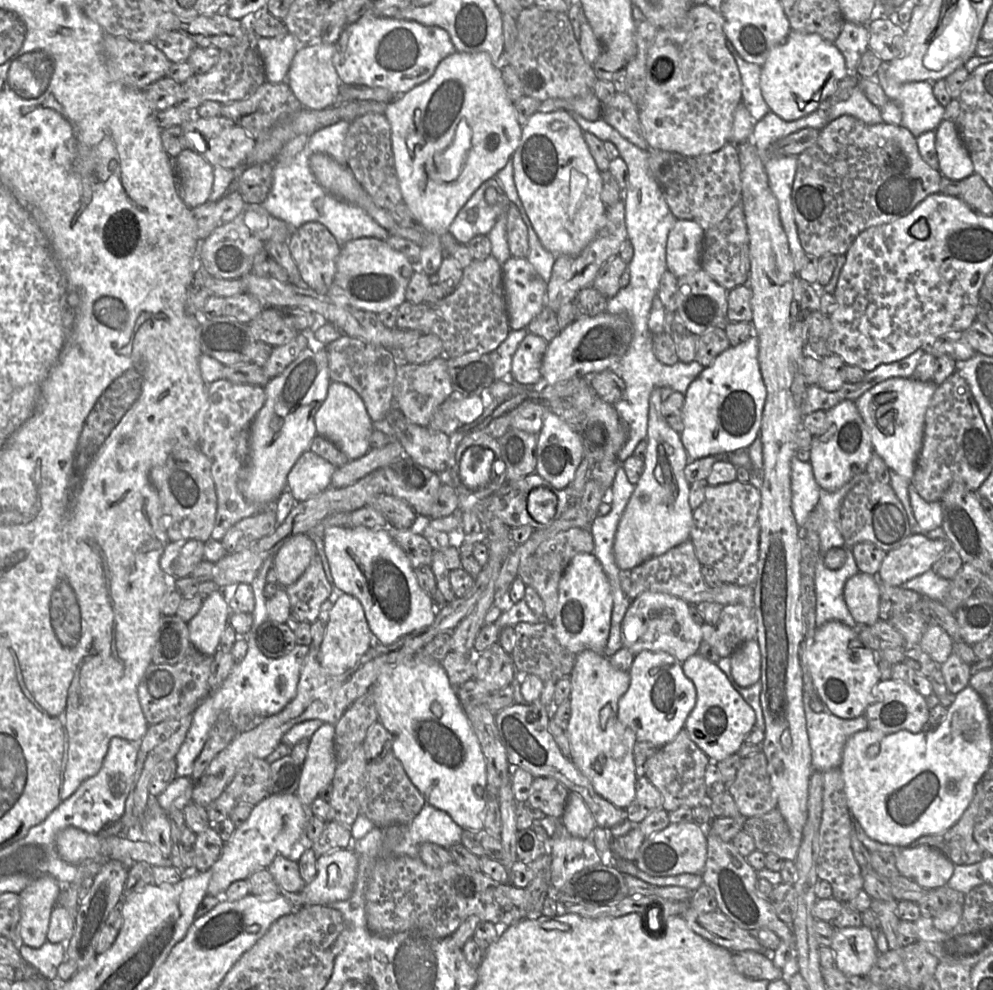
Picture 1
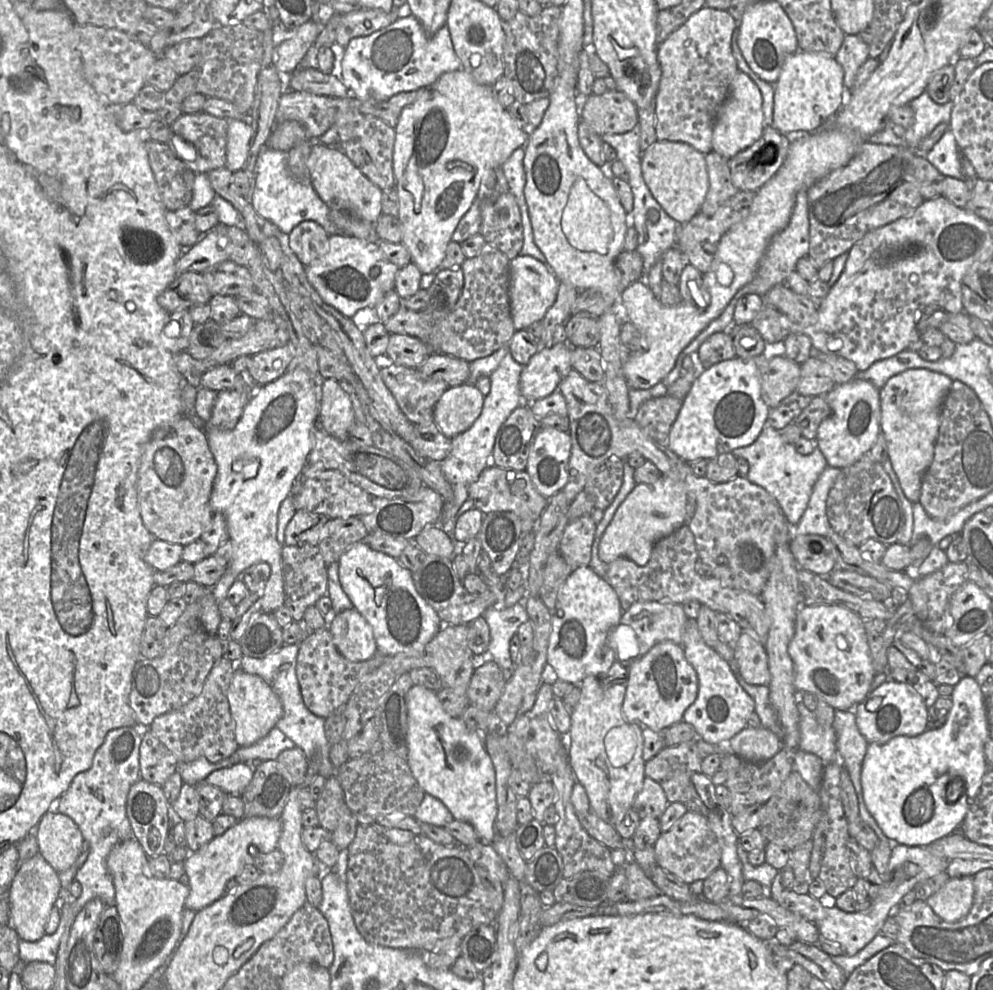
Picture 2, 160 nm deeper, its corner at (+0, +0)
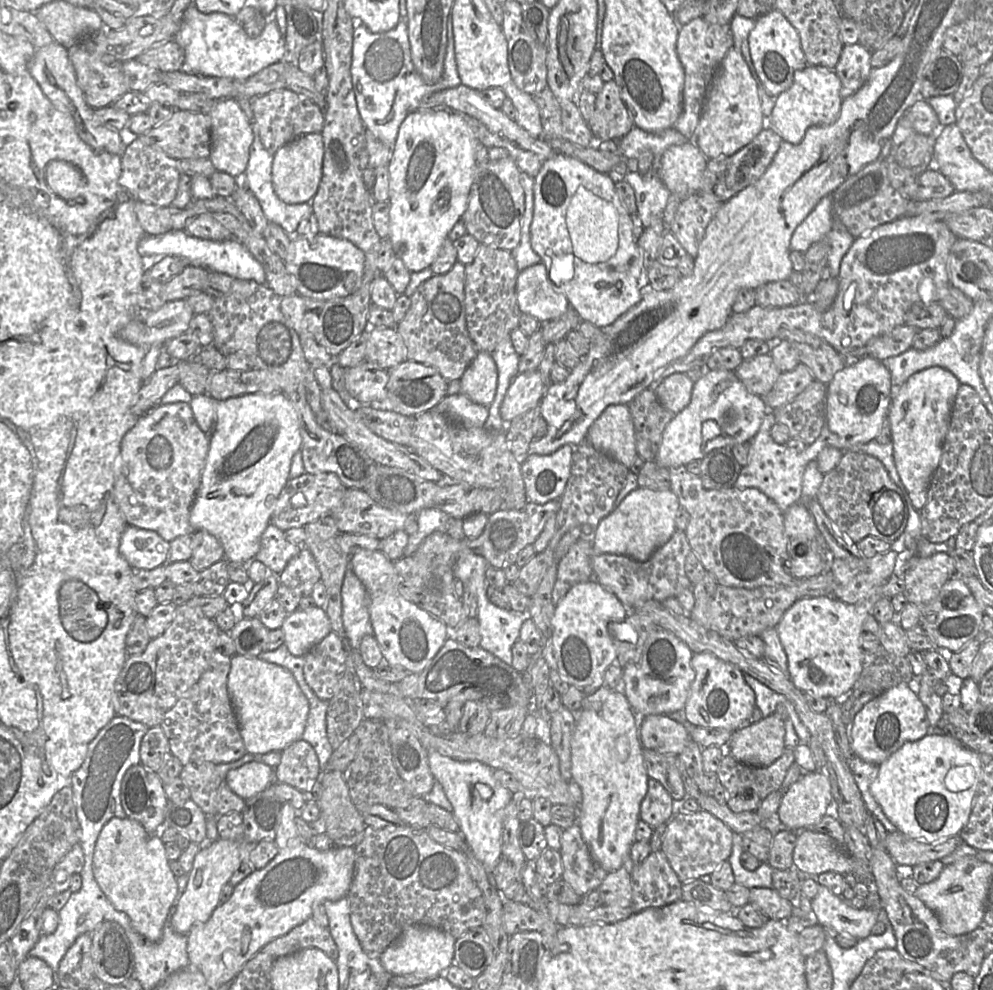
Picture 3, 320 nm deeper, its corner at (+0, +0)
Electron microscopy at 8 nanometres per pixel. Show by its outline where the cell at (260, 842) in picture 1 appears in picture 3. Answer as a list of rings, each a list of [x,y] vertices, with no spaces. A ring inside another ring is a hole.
[[[221,838],[214,842],[204,844],[195,856],[193,867],[188,874],[188,884],[177,904],[176,911],[171,920],[175,932],[188,935],[188,932],[195,923],[202,923],[209,920],[213,911],[219,906],[222,888],[229,882],[232,874],[237,870],[240,864],[243,861],[248,861],[250,846],[253,845],[255,844],[248,844],[243,841],[234,842]]]

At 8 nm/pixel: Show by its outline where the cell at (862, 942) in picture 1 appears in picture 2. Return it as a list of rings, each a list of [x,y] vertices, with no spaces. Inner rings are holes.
[[[896,844],[893,847],[887,871],[882,876],[883,885],[879,894],[866,911],[848,913],[827,902],[825,918],[814,923],[817,924],[823,938],[840,943],[845,955],[855,955],[881,933],[887,917],[896,915],[898,903],[907,892],[913,890],[917,883],[946,871],[950,861],[936,855],[929,847]]]

